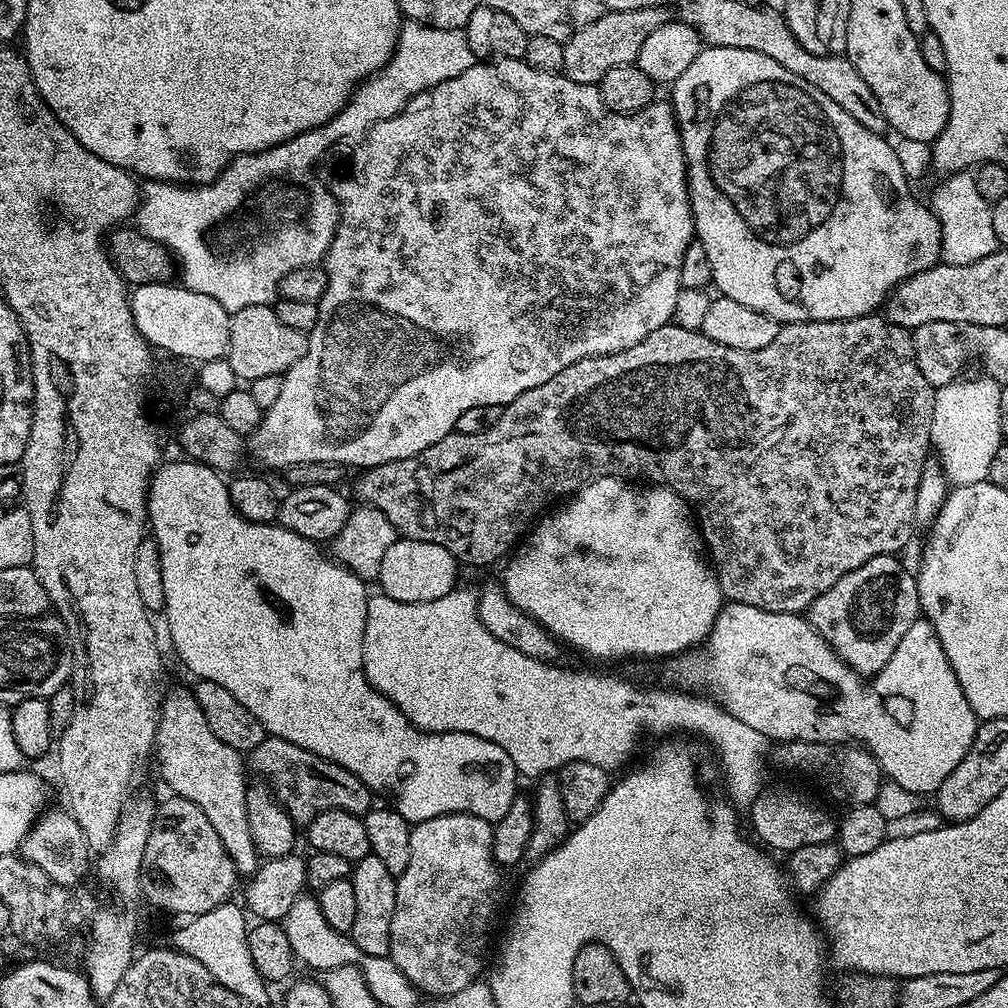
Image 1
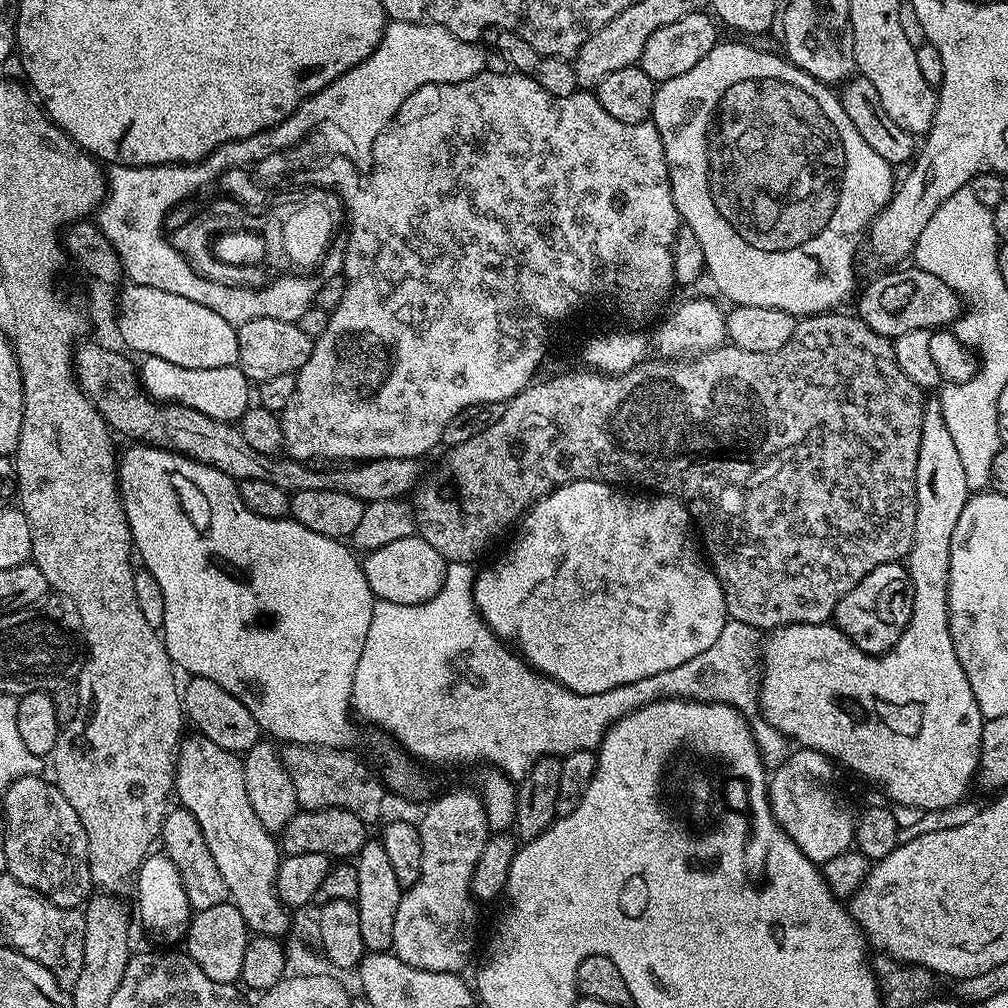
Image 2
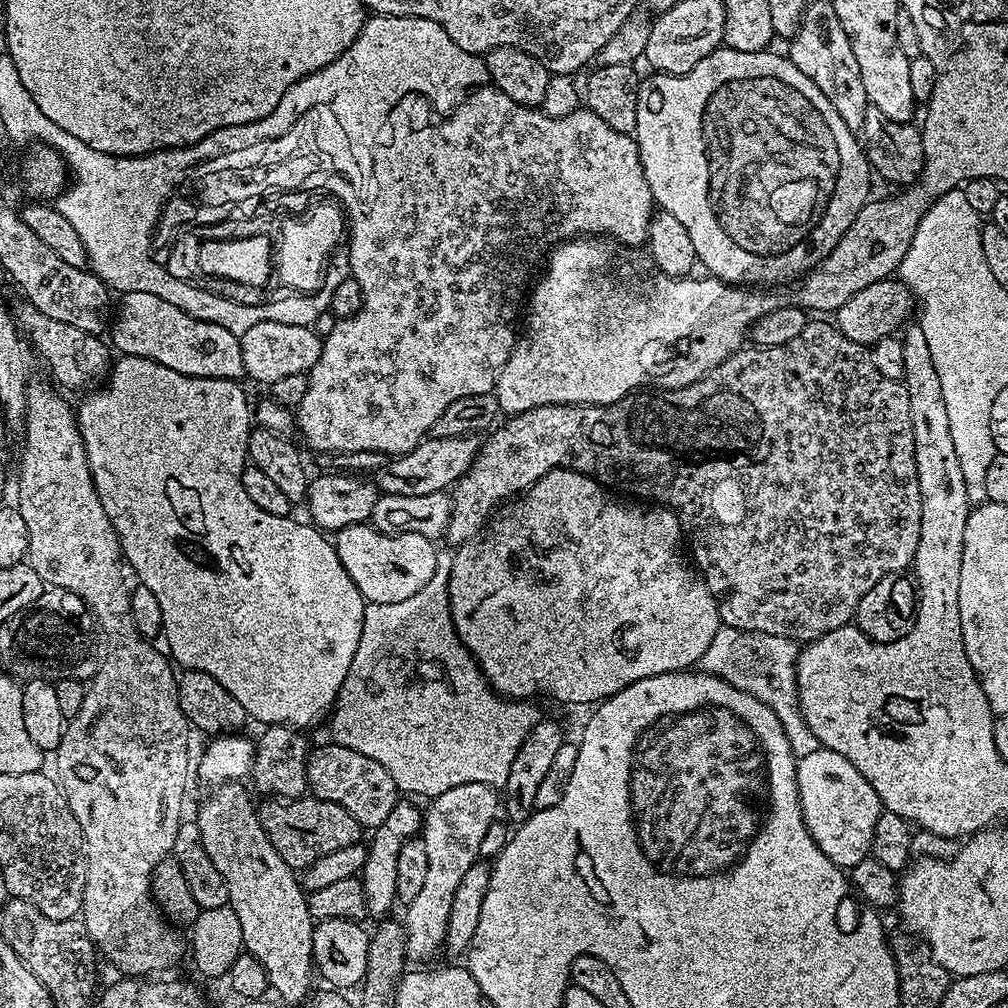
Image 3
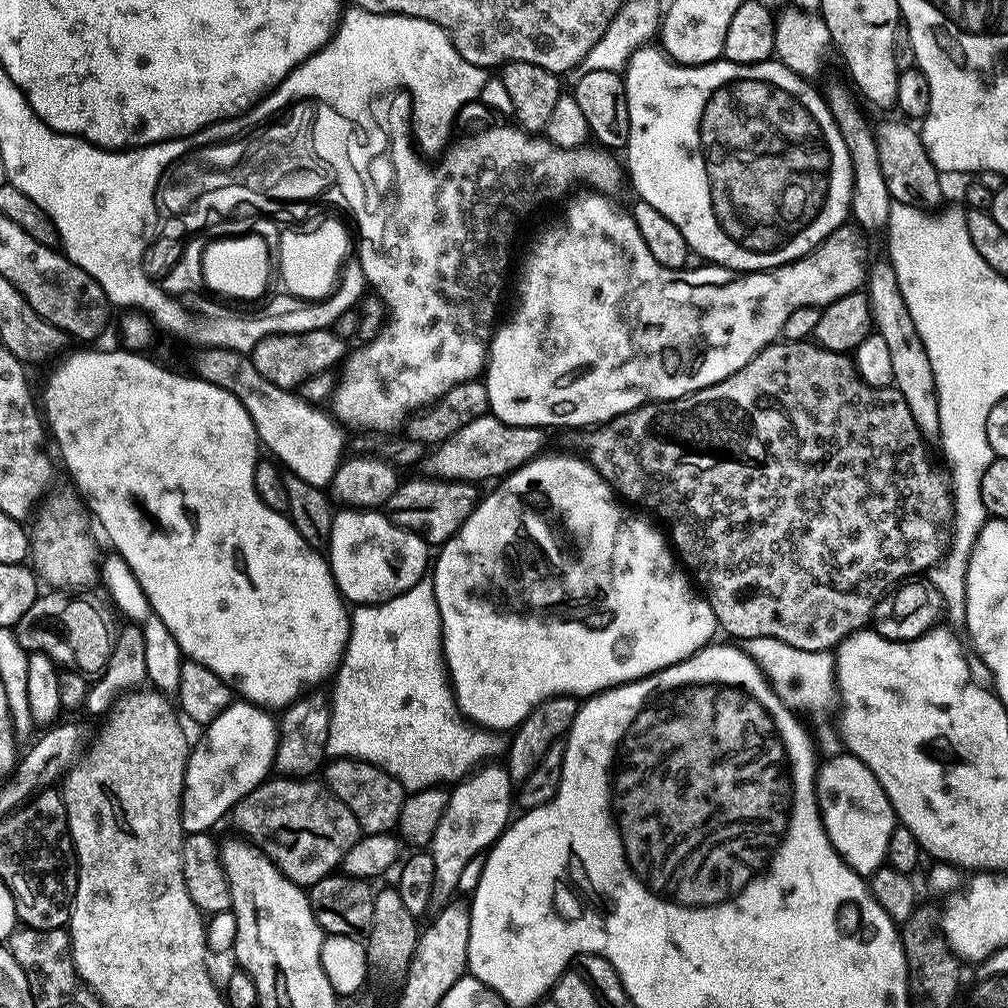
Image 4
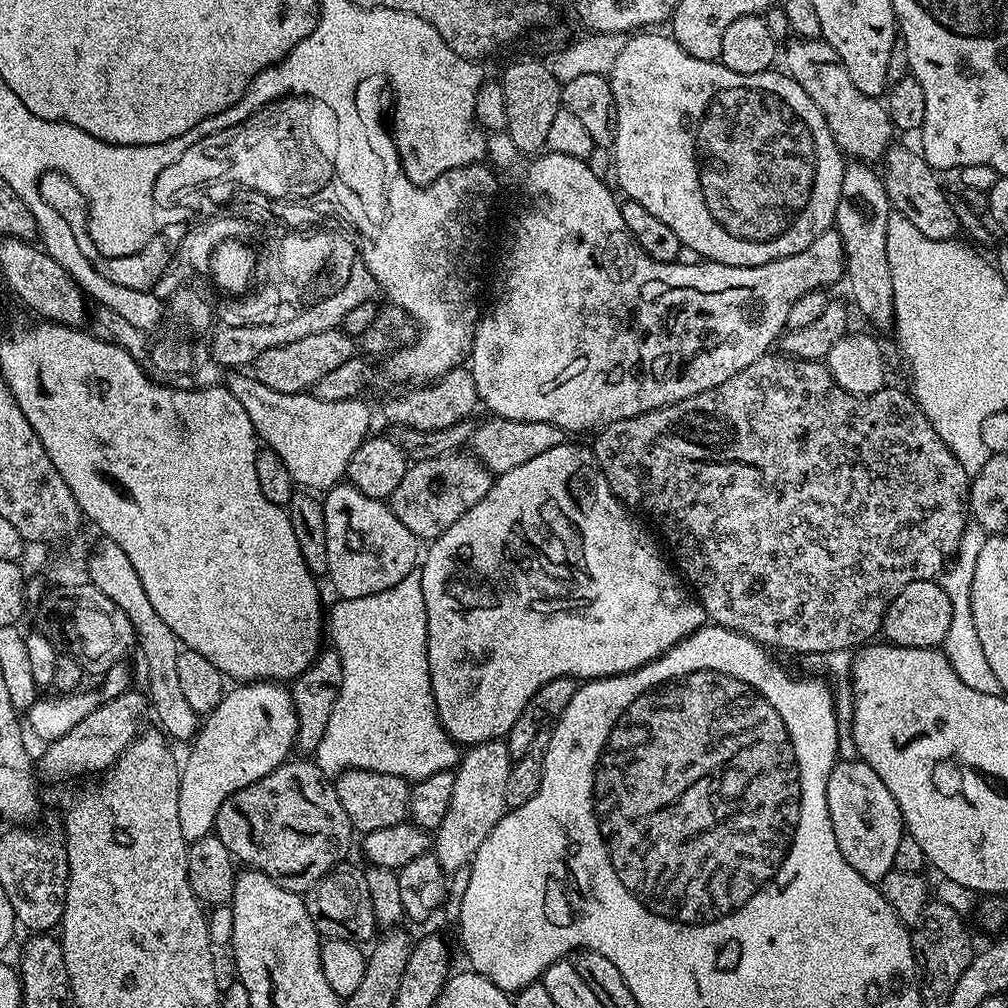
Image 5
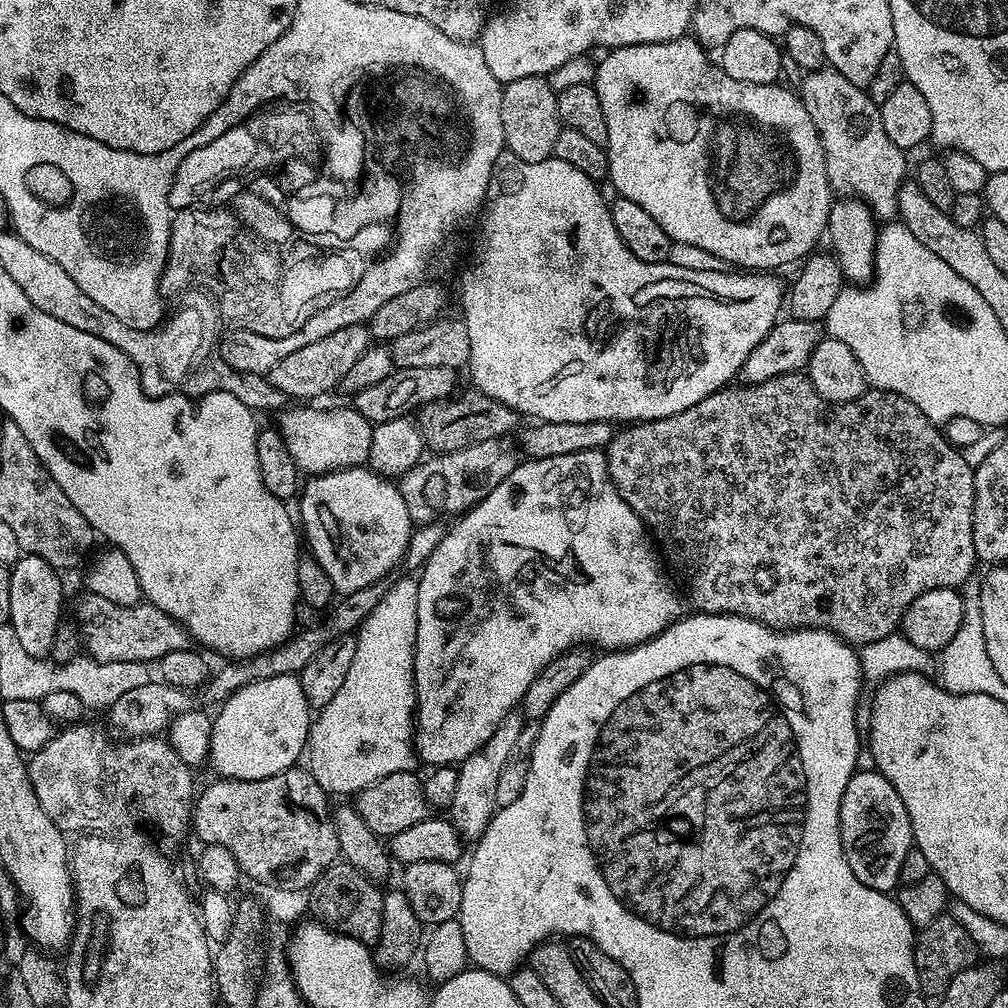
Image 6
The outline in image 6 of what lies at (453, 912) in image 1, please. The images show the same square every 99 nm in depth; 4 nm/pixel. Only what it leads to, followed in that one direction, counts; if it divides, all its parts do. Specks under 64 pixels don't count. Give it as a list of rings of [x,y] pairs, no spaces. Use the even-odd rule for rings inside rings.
[[[519,711],[512,712],[490,734],[490,738],[470,758],[466,758],[458,768],[458,787],[454,793],[454,802],[450,809],[450,819],[453,826],[458,830],[461,838],[468,842],[479,840],[481,834],[492,817],[496,815],[496,792],[498,778],[502,775],[502,766],[516,751],[516,743],[520,740],[520,732],[526,727],[526,720]]]

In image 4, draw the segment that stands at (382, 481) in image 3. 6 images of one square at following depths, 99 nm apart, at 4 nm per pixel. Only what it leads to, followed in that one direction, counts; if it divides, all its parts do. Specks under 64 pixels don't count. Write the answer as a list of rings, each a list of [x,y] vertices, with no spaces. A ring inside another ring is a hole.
[[[494,415],[474,418],[467,426],[462,426],[458,434],[450,434],[441,444],[435,445],[422,461],[423,475],[437,480],[462,480],[481,482],[503,478],[515,472],[523,464],[541,455],[545,429],[530,426],[510,426]]]

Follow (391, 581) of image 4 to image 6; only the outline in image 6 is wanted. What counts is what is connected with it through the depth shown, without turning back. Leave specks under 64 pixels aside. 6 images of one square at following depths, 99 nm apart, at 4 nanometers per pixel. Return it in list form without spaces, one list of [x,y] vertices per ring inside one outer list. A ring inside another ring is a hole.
[[[368,466],[313,475],[308,481],[298,496],[298,520],[302,525],[302,536],[316,561],[326,570],[326,574],[330,574],[330,582],[336,587],[337,593],[347,594],[362,590],[362,586],[370,586],[385,579],[389,575],[388,571],[403,561],[414,527],[399,487]]]

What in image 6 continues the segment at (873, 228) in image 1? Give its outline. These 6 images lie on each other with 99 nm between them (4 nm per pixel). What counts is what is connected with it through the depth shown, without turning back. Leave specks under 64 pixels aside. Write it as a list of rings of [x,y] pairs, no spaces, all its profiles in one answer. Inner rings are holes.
[[[681,38],[678,40],[667,40],[661,44],[631,44],[625,48],[613,48],[607,53],[608,56],[604,61],[595,65],[595,81],[594,87],[598,94],[598,102],[602,102],[602,114],[606,114],[606,134],[608,135],[608,143],[606,151],[608,154],[608,174],[607,179],[612,180],[612,184],[617,188],[619,195],[623,199],[630,202],[638,202],[638,206],[642,206],[642,210],[646,210],[646,214],[650,214],[650,218],[654,218],[654,222],[658,222],[658,226],[662,226],[662,230],[666,230],[666,234],[673,241],[685,243],[687,245],[698,246],[701,250],[709,251],[710,254],[716,255],[725,265],[735,266],[740,270],[780,270],[783,264],[795,265],[797,262],[803,261],[805,257],[813,251],[812,248],[816,244],[816,239],[825,235],[828,227],[828,215],[834,203],[834,193],[828,175],[826,174],[826,158],[822,150],[822,142],[818,138],[818,130],[814,130],[814,122],[810,122],[810,114],[806,114],[806,106],[800,101],[799,95],[795,91],[792,92],[788,88],[783,88],[783,83],[775,84],[755,84],[754,82],[738,82],[738,78],[730,78],[730,74],[726,74],[720,69],[719,63],[708,61],[709,53],[705,51],[699,40],[695,38]]]

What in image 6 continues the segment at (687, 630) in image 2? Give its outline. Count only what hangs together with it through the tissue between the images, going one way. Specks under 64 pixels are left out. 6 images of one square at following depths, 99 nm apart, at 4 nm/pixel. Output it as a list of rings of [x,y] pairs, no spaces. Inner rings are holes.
[[[597,450],[595,452],[579,452],[578,454],[562,454],[562,458],[542,458],[541,460],[533,460],[531,458],[525,459],[523,462],[516,465],[516,468],[510,474],[510,478],[498,482],[498,486],[494,486],[494,490],[490,490],[490,494],[486,494],[482,497],[473,508],[469,508],[467,512],[463,513],[463,515],[455,521],[455,523],[456,522],[457,524],[454,525],[453,528],[449,527],[447,531],[445,531],[442,542],[438,542],[438,550],[434,550],[434,554],[430,554],[430,558],[424,564],[418,576],[418,630],[416,631],[416,653],[414,654],[414,682],[416,683],[414,747],[417,757],[419,757],[423,763],[425,760],[428,766],[459,766],[463,764],[466,758],[470,758],[470,754],[474,754],[486,741],[488,741],[490,734],[494,734],[494,730],[498,730],[498,726],[507,716],[517,711],[518,705],[524,699],[526,690],[530,690],[530,682],[534,682],[534,678],[538,678],[538,674],[542,674],[542,670],[546,666],[550,666],[550,662],[554,662],[554,658],[558,658],[563,652],[575,649],[577,646],[584,646],[584,643],[597,644],[600,650],[635,648],[638,644],[644,644],[647,640],[653,640],[658,633],[665,632],[669,624],[676,623],[677,620],[685,615],[685,601],[682,599],[682,596],[682,601],[680,601],[679,594],[668,585],[668,580],[664,577],[664,572],[660,569],[659,562],[656,561],[657,549],[654,547],[653,541],[646,531],[644,521],[641,520],[640,515],[620,497],[618,490],[612,485],[612,479],[608,473],[608,461],[603,451]]]

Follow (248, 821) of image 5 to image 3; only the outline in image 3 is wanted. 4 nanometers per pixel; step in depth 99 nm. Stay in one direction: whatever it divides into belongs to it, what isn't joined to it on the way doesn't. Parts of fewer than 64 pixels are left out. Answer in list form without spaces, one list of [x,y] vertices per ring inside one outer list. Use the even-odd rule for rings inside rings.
[[[305,794],[296,800],[268,798],[259,805],[260,821],[278,854],[282,854],[282,862],[286,862],[293,870],[309,868],[318,858],[326,854],[334,854],[334,850],[342,850],[342,846],[350,846],[361,839],[362,829],[358,821],[342,806],[334,802],[319,800],[318,797]]]

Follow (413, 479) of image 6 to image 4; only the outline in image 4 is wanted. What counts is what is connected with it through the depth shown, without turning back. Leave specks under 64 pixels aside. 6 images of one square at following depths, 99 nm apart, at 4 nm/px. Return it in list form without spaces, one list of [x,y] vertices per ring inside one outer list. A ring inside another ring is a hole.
[[[419,478],[401,483],[384,503],[383,511],[390,522],[411,532],[419,532],[429,545],[439,546],[448,540],[466,522],[466,518],[476,509],[477,485],[462,480],[437,480]]]

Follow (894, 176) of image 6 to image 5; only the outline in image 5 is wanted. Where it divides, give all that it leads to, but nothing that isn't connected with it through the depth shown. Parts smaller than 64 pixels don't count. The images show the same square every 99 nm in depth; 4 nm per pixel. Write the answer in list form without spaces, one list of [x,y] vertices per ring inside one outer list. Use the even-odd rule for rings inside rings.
[[[792,38],[789,41],[788,49],[785,52],[783,49],[782,52],[782,60],[788,63],[787,75],[792,76],[794,82],[798,82],[798,86],[802,86],[802,90],[806,90],[806,94],[810,94],[810,98],[814,98],[814,106],[818,106],[818,110],[822,110],[822,114],[826,118],[826,126],[830,126],[830,134],[834,134],[834,142],[840,147],[841,152],[845,157],[856,162],[883,161],[885,152],[888,151],[894,140],[892,137],[894,129],[892,120],[888,117],[887,107],[877,97],[862,94],[862,90],[858,90],[858,86],[854,86],[854,82],[850,78],[850,70],[823,38],[818,40]]]

